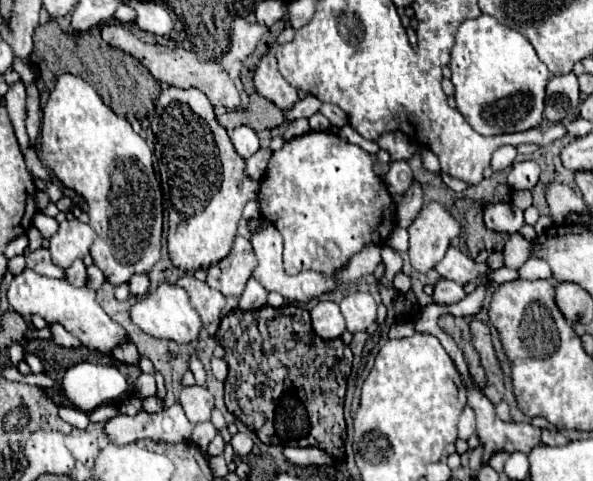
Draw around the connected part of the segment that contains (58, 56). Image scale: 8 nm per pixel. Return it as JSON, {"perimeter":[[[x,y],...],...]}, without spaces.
{"perimeter":[[[50,20],[36,28],[33,41],[34,52],[40,56],[41,60],[41,78],[38,80],[38,88],[42,96],[46,92],[44,82],[53,83],[60,74],[70,72],[70,74],[80,74],[90,86],[96,89],[103,102],[112,108],[116,115],[126,117],[131,124],[135,120],[141,121],[148,115],[155,114],[154,102],[158,98],[158,82],[136,58],[132,58],[126,52],[120,52],[118,48],[104,44],[100,36],[88,34],[88,32],[78,34],[78,36],[68,36],[58,28],[56,22],[52,24]]]}

